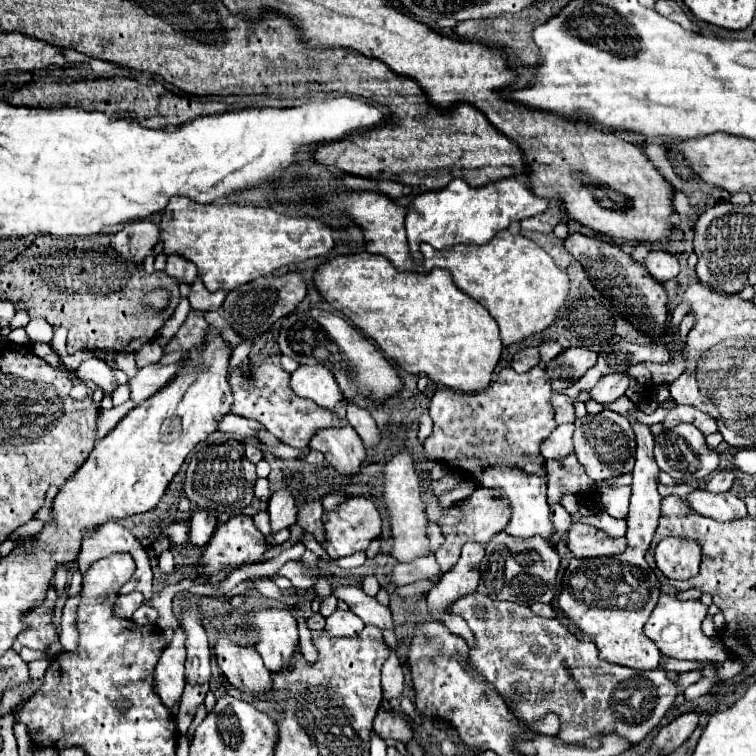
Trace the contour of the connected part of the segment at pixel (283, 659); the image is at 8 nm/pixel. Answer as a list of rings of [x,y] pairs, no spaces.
[[[260,607],[252,609],[242,619],[242,629],[256,633],[256,651],[270,671],[282,669],[298,647],[296,619],[286,609]]]

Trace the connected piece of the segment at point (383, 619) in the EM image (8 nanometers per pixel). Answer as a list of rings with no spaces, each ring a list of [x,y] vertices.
[[[344,585],[332,589],[332,595],[344,603],[348,603],[350,611],[358,615],[366,625],[376,625],[380,629],[392,629],[392,615],[390,609],[380,605],[374,597],[366,595],[358,585]]]

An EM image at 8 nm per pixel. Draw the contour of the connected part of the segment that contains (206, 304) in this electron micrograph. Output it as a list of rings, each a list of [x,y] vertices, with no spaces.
[[[196,277],[196,281],[190,285],[190,295],[188,295],[188,301],[192,305],[192,309],[198,309],[198,311],[212,311],[212,309],[218,309],[224,301],[226,293],[224,291],[214,291],[210,293],[202,279]]]

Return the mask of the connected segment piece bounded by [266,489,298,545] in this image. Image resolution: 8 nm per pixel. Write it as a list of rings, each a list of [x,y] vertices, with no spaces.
[[[280,489],[276,491],[270,501],[268,501],[268,513],[270,513],[270,535],[266,535],[266,541],[272,545],[272,539],[274,535],[284,529],[284,527],[290,527],[294,521],[296,521],[296,503],[294,503],[294,497],[290,491],[286,489]]]

